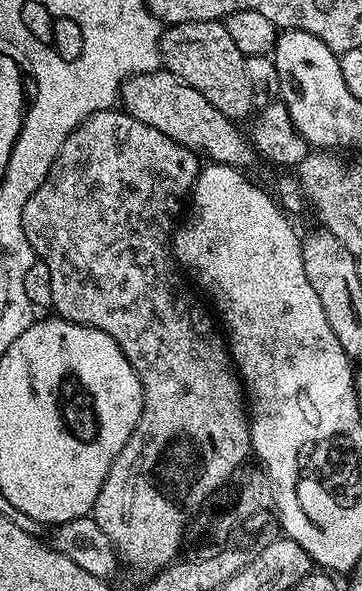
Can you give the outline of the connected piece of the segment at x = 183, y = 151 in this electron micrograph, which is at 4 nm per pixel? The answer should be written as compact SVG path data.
M113 107L110 109L104 109L101 113L91 113L84 122L72 132L66 139L66 143L62 143L62 147L58 151L58 155L54 159L54 163L50 167L50 171L46 175L46 179L38 187L38 191L34 191L34 195L30 195L30 199L26 203L26 207L22 211L22 227L26 231L26 239L32 245L33 251L35 251L37 258L46 263L46 267L50 267L50 295L52 296L51 308L54 310L55 316L62 317L66 321L73 321L75 325L89 325L94 327L98 331L106 331L106 335L110 335L110 339L114 339L114 343L118 343L118 347L122 347L122 355L126 355L126 359L134 367L134 371L138 375L138 379L142 383L142 391L144 392L144 406L142 407L142 415L138 419L138 427L134 427L134 431L130 435L130 439L126 443L126 447L122 447L122 451L118 455L118 459L114 459L114 463L110 467L110 471L106 475L106 479L102 483L102 491L98 491L98 499L96 505L92 508L90 514L91 517L98 523L98 527L102 527L102 531L106 531L106 535L110 535L110 539L114 543L117 554L133 569L136 573L144 573L143 575L151 575L158 573L160 570L165 569L173 561L177 560L178 554L176 553L180 549L180 544L184 541L184 533L186 537L186 530L189 528L192 516L199 511L204 505L204 500L207 499L211 493L216 493L224 484L231 482L235 478L241 465L245 464L249 460L250 450L252 448L252 431L250 428L250 413L246 408L246 394L242 388L242 382L232 364L232 355L228 351L227 340L222 336L221 330L218 328L217 322L214 320L213 314L200 306L200 301L194 294L188 290L186 282L180 278L181 270L176 264L176 258L172 255L172 234L174 232L174 222L181 216L180 204L185 204L186 198L192 192L192 185L196 182L196 176L199 175L202 168L202 161L197 154L193 153L191 149L182 147L178 143L174 143L174 139L170 139L166 135L162 135L162 131L154 131L154 127L150 127L146 123L138 123L138 119L134 119L129 113L121 111L119 108Z

